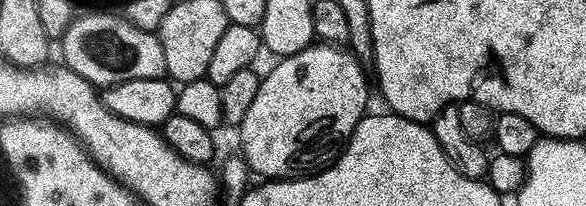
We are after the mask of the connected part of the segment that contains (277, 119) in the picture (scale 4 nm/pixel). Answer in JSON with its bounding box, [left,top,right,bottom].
[238,44,370,180]

